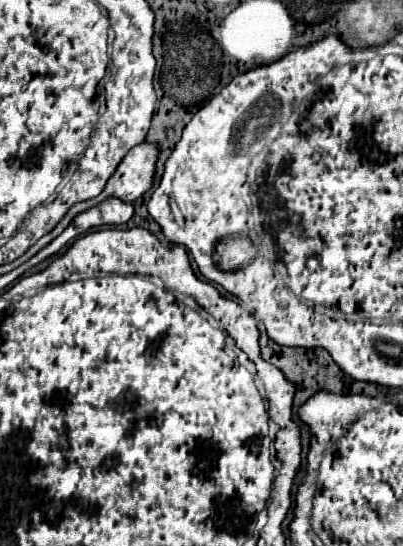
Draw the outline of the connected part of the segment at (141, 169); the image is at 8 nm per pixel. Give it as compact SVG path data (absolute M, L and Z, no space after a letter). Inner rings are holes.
M145 140L139 146L133 146L125 154L123 162L117 166L115 174L109 178L105 190L99 196L73 206L73 208L77 208L75 214L107 200L111 196L117 196L125 202L133 202L139 196L143 196L155 182L157 158L159 158L159 144Z

